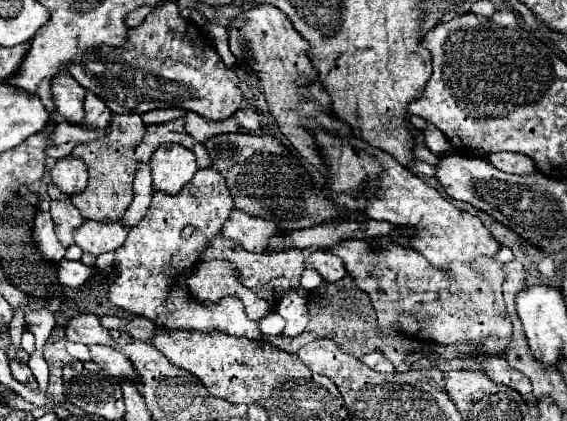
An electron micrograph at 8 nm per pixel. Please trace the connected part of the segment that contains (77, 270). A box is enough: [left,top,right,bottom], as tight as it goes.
[59,260,95,288]

